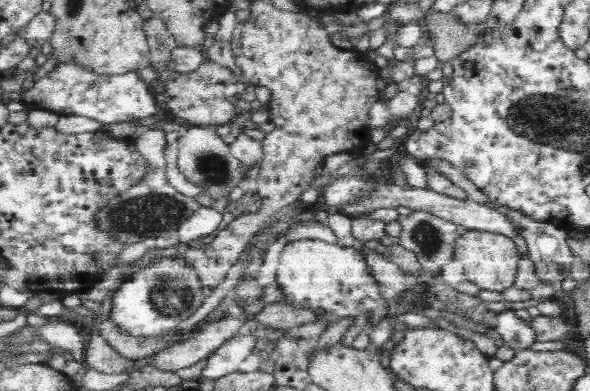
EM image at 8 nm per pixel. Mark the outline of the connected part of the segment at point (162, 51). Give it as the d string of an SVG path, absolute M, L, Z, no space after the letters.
M155 16L147 19L143 29L147 35L152 66L157 72L164 70L171 62L172 52L180 47L179 43L175 41L175 36L168 32L166 22L163 19Z

